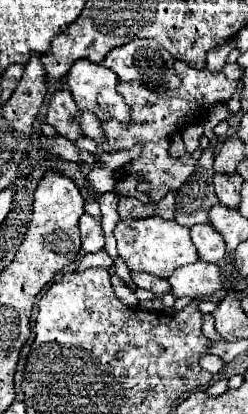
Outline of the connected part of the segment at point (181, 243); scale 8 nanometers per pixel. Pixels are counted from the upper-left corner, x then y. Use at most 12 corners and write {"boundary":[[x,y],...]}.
{"boundary":[[161,216],[121,220],[129,270],[169,278],[199,260],[189,228]]}

